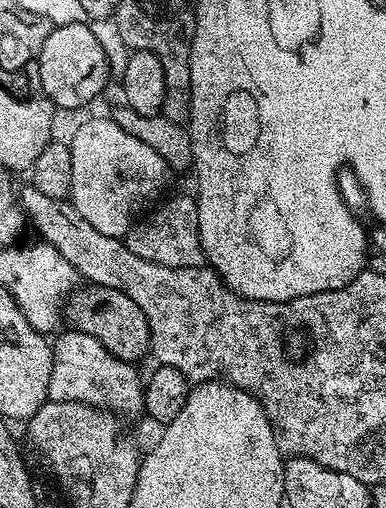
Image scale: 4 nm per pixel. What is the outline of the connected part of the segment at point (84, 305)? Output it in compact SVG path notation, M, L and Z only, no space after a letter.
M98 283L78 286L69 295L63 315L67 323L69 321L70 328L95 337L113 355L126 359L128 363L136 364L137 359L150 354L147 317L143 309L139 309L139 305L135 305L135 301L131 301L131 297L127 297L127 293L119 289L111 289Z

